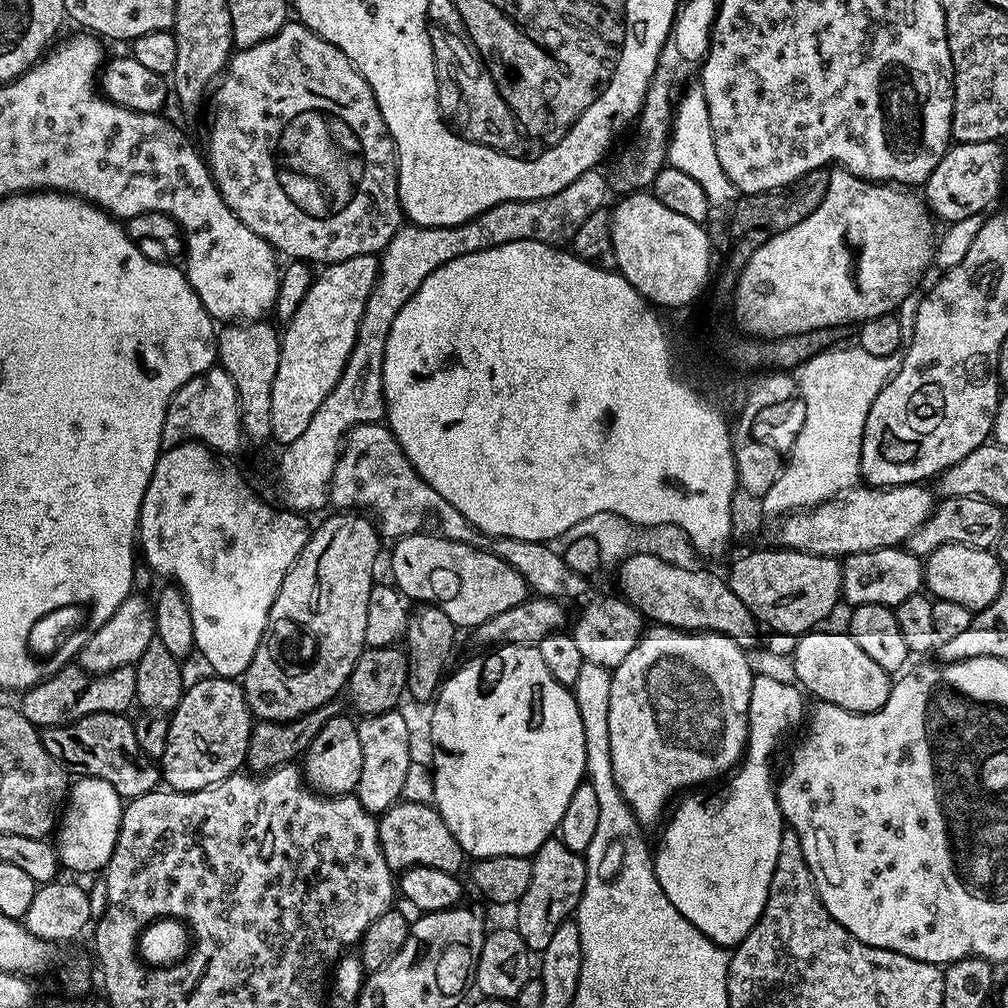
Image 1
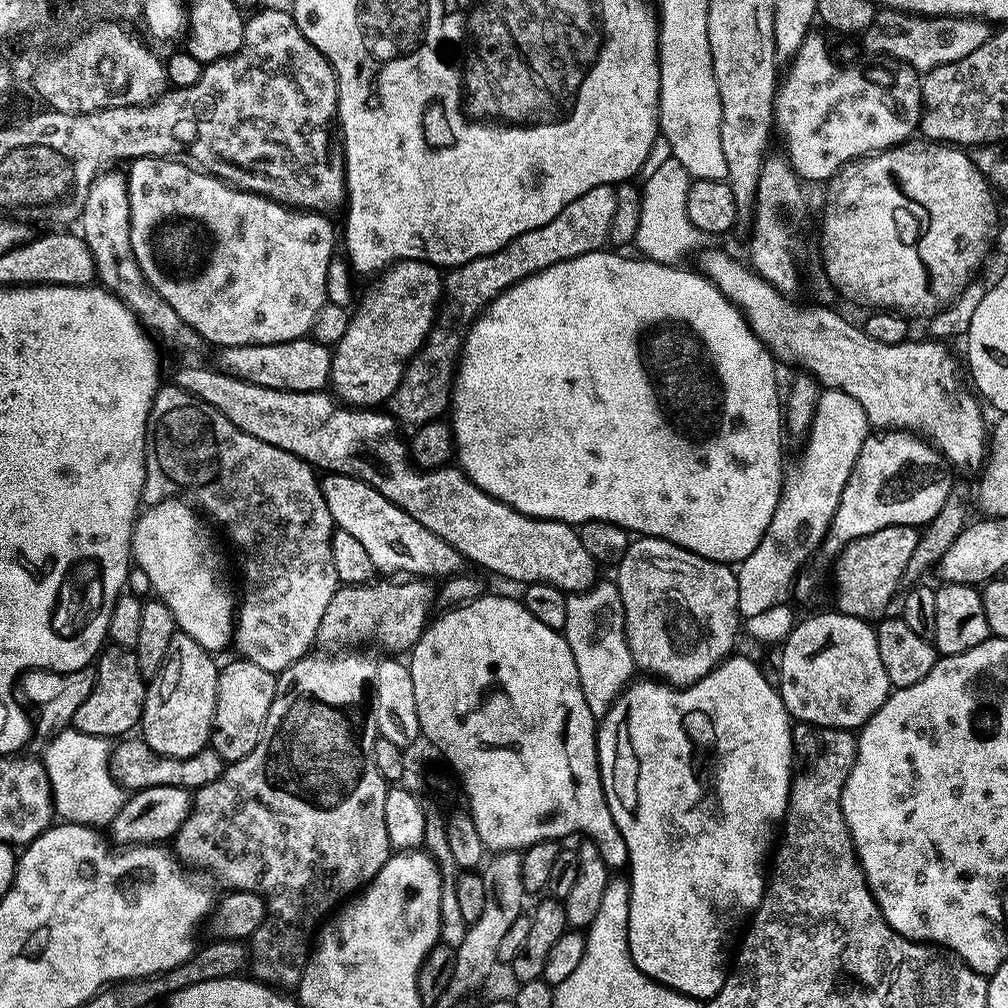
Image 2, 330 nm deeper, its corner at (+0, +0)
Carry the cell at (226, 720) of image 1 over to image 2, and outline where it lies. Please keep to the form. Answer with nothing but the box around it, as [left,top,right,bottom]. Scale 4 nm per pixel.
[210,658,277,762]

